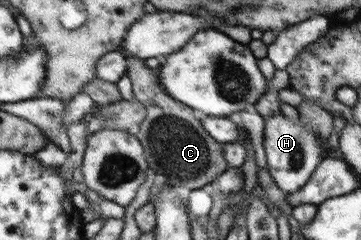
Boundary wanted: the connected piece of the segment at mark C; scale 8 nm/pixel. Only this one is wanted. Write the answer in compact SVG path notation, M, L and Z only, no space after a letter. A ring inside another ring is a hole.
M127 56L127 76L132 82L134 96L147 108L147 117L137 130L136 136L143 144L150 168L156 172L158 180L182 190L195 188L209 189L210 182L228 170L224 157L224 143L218 142L204 128L192 112L192 107L174 98L161 83L158 69L149 68L144 59Z

